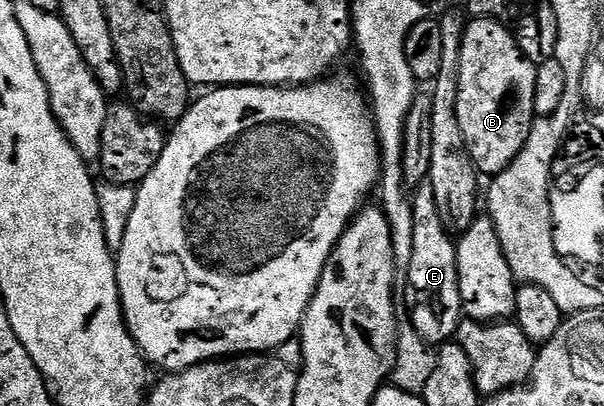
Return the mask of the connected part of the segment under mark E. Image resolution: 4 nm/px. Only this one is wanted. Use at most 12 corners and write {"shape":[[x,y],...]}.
{"shape":[[414,192],[405,278],[410,330],[456,338],[465,315],[457,243],[435,192]]}

